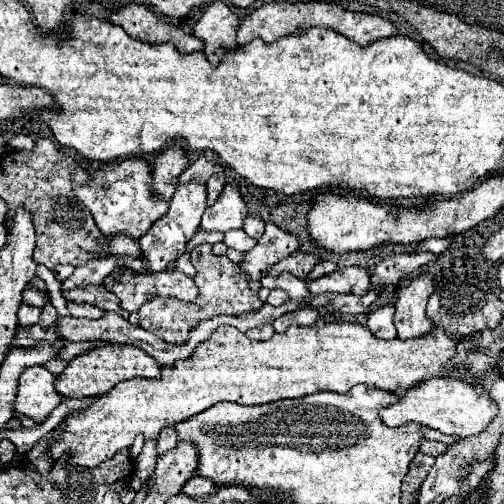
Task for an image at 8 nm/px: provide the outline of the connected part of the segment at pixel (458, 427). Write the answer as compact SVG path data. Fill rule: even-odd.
M432 378L404 392L400 396L400 402L380 410L380 416L384 424L392 428L404 426L408 422L420 422L444 434L458 434L466 438L480 434L496 416L496 412L498 412L496 402L492 402L490 394L482 384L468 384L454 378Z

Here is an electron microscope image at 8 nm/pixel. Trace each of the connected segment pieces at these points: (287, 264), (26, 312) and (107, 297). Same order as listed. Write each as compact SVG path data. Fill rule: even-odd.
M298 250L298 252L294 252L292 256L288 256L286 260L278 262L278 264L270 270L270 274L276 276L276 274L282 272L282 270L290 270L296 278L304 280L304 278L312 272L312 268L314 268L318 262L320 262L320 256L310 254L310 252L300 252L300 250Z
M22 304L22 306L20 306L20 310L18 310L18 322L20 322L20 326L28 328L28 326L32 326L38 318L40 318L40 308L28 306L28 304Z
M104 286L74 288L74 290L68 290L68 292L62 290L62 296L64 296L64 300L68 300L68 302L97 304L102 310L113 310L122 316L124 320L130 316L126 310L120 310L120 308L118 308L118 306L120 306L120 304L118 304L118 298L116 298L112 292L108 292Z

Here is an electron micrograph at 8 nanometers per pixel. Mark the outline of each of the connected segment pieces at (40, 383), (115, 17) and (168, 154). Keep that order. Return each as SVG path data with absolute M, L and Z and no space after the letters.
M44 366L24 368L16 394L16 412L42 422L62 402L62 396L54 390L54 376Z
M128 4L128 6L122 6L120 10L110 12L110 22L122 26L130 36L148 40L152 44L172 42L182 54L198 52L204 46L196 36L186 34L184 30L160 20L144 4Z
M176 142L176 144L170 144L168 148L164 148L162 154L158 154L158 158L154 162L154 172L152 172L154 194L170 200L178 186L180 174L188 166L190 166L190 160L188 160L188 154L182 144Z

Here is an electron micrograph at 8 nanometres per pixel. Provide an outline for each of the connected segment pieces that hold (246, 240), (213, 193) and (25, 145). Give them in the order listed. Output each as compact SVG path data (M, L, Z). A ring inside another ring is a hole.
M228 230L228 232L226 232L226 238L224 238L224 244L226 244L228 248L236 248L236 250L240 250L240 252L248 252L256 242L258 242L258 240L250 238L244 230Z
M216 164L216 170L214 170L214 174L208 178L208 206L212 206L216 200L218 200L218 196L220 196L220 192L222 192L222 188L224 188L224 184L226 184L226 174L224 174L224 168L220 166L220 164Z
M18 134L15 135L8 144L15 150L31 150L35 146L35 141L27 135Z

